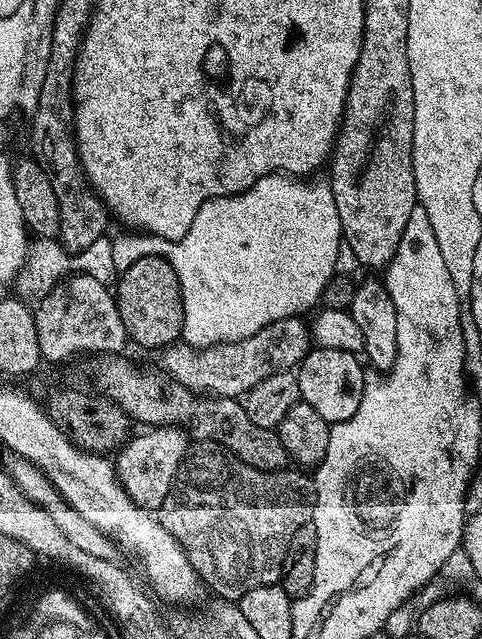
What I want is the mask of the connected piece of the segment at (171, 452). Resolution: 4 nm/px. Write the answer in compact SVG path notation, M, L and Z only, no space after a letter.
M150 426L142 430L139 436L131 435L118 449L116 459L113 461L114 471L117 472L118 481L127 492L128 498L137 507L157 510L161 508L164 498L168 498L168 490L187 451L188 437L183 429Z

